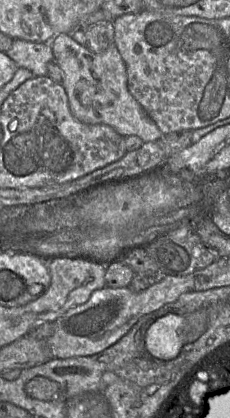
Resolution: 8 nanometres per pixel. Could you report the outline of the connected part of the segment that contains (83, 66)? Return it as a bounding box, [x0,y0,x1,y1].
[50,33,162,142]

